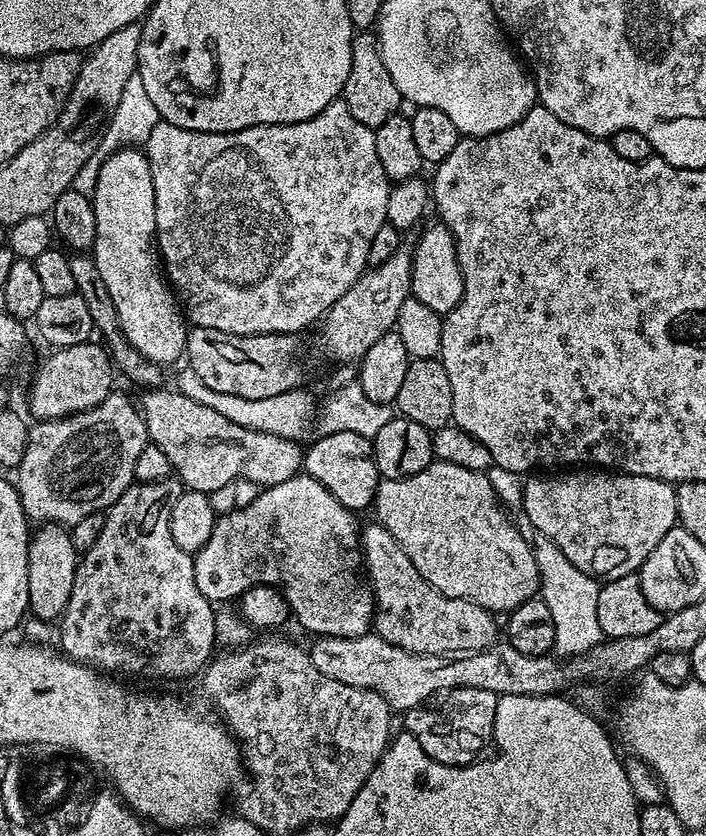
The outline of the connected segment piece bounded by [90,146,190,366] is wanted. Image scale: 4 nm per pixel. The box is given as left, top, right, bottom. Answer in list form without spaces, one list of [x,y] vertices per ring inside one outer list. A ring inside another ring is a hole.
[[[121,146],[115,152],[105,155],[100,164],[100,173],[96,179],[96,187],[92,189],[90,195],[92,197],[92,205],[94,206],[94,222],[96,223],[96,243],[94,245],[94,259],[98,266],[98,274],[102,278],[102,282],[106,282],[106,290],[110,290],[110,298],[116,307],[120,328],[126,334],[129,342],[134,345],[148,360],[154,361],[162,366],[169,366],[176,359],[185,355],[188,347],[188,329],[189,321],[184,315],[184,309],[172,287],[168,283],[165,273],[162,271],[162,261],[156,246],[156,223],[154,222],[154,178],[150,170],[150,162],[143,151],[136,146]]]

